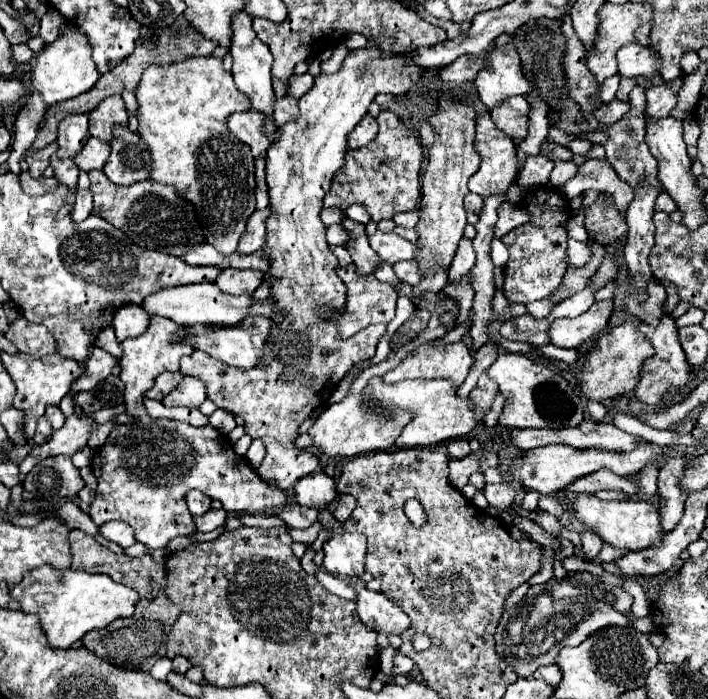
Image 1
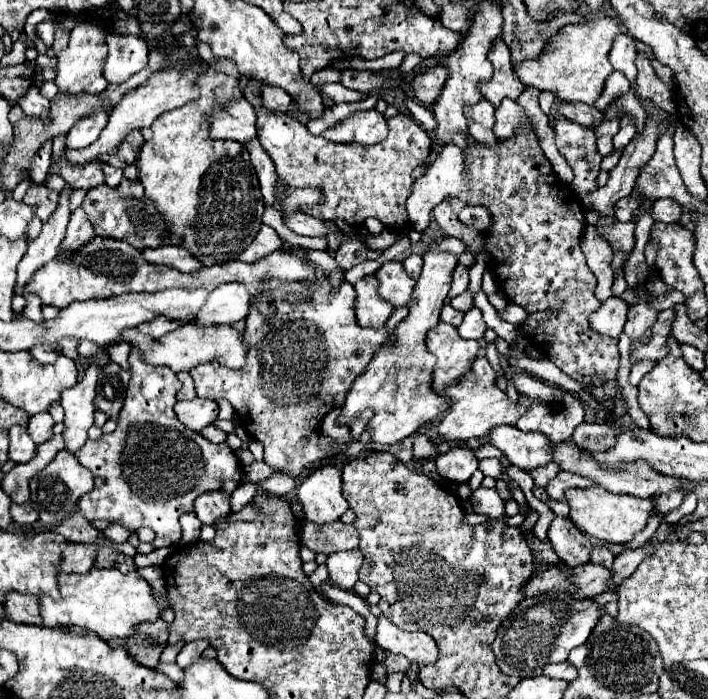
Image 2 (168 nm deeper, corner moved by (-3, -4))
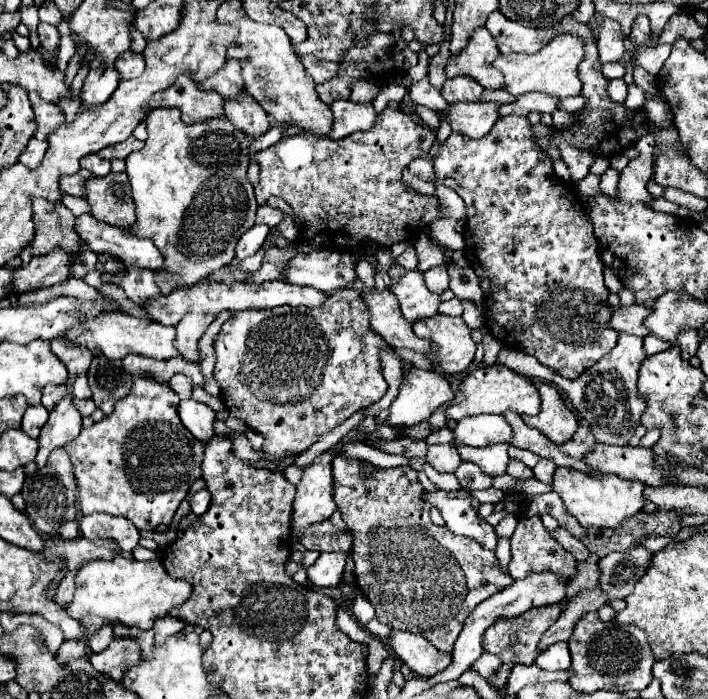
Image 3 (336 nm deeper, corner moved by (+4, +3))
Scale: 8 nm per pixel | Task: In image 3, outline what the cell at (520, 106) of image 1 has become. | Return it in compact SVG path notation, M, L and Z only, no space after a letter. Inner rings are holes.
M479 102L479 104L451 104L445 112L449 116L451 128L463 132L469 138L483 138L499 118L497 102Z

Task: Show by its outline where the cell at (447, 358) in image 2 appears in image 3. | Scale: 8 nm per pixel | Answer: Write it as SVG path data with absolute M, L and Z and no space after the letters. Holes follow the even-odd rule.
M435 314L413 326L415 336L427 338L435 348L435 364L443 374L461 374L473 362L475 342L463 318Z

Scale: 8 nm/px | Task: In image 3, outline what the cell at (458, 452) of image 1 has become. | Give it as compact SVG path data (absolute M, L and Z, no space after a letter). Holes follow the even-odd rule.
M437 444L437 446L429 446L429 450L427 450L427 462L437 472L455 472L459 468L459 464L461 464L461 458L459 458L455 446Z

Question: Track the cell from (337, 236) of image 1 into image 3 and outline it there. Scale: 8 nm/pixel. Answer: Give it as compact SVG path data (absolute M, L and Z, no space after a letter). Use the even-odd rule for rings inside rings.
M267 204L257 208L257 224L267 224L271 228L275 228L281 220L285 220L285 212L279 208L271 208Z

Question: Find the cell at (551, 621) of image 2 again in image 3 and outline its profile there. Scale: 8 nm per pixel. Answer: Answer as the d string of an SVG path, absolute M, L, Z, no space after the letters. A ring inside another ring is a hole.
M551 604L551 606L541 606L541 608L531 608L521 616L515 618L497 618L491 628L483 634L483 650L489 654L495 654L503 662L503 670L511 670L515 664L535 664L535 658L539 656L539 642L545 630L559 618L561 606Z

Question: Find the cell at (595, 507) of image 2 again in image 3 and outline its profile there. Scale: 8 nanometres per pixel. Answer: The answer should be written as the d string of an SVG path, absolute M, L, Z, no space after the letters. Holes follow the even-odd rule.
M557 468L553 490L561 496L567 512L579 520L583 528L619 528L623 520L635 516L643 508L643 484L623 480L615 474L587 476L575 468Z

